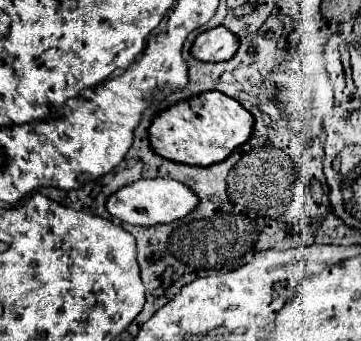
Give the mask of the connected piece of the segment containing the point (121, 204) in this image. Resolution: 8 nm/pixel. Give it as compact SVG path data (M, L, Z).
M140 179L118 189L106 201L106 209L112 217L130 225L146 225L146 227L182 219L194 209L194 205L196 205L196 195L186 185L174 179Z

